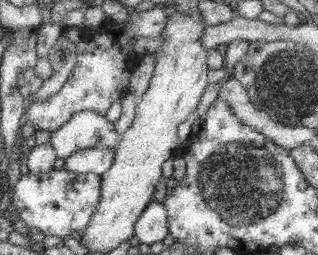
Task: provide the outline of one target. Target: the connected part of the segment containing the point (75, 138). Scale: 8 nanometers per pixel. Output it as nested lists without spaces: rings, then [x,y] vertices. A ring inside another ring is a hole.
[[[93,111],[76,113],[65,125],[51,132],[50,146],[57,157],[66,159],[79,150],[97,147],[117,147],[119,135],[113,131],[113,123]]]

